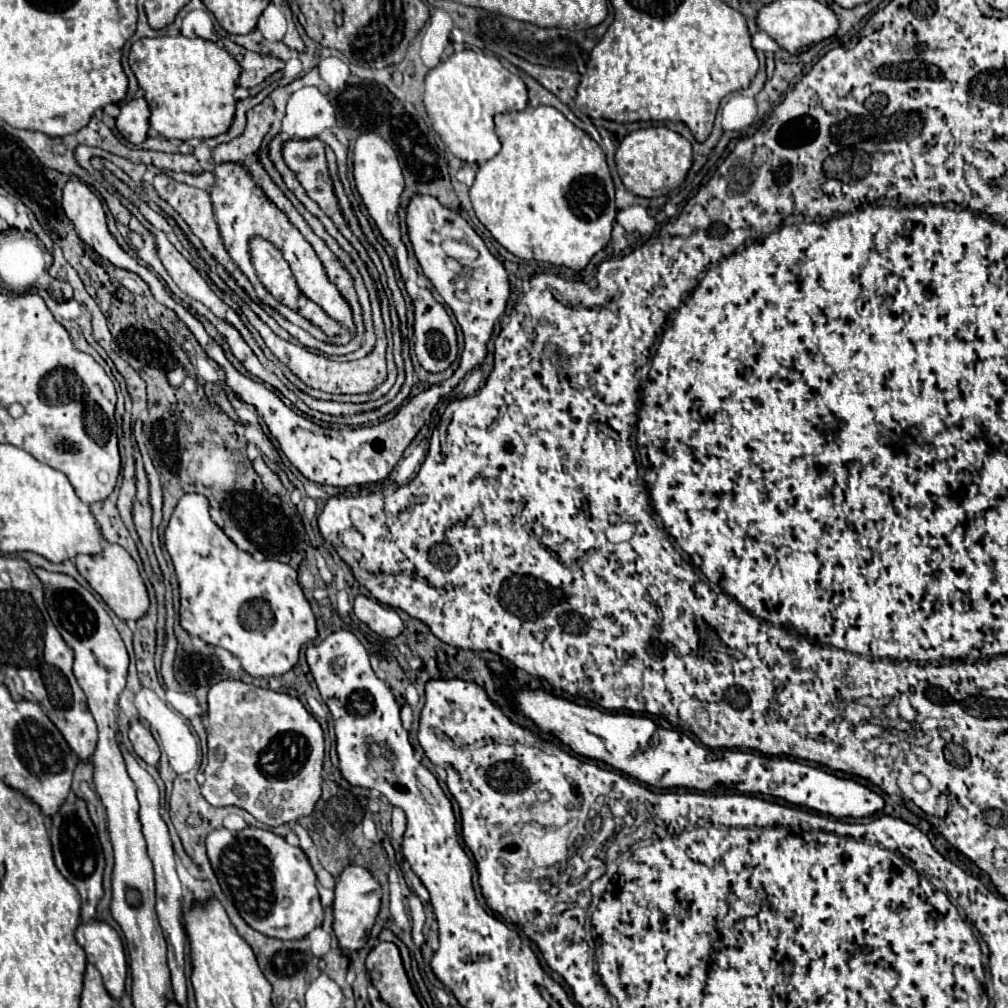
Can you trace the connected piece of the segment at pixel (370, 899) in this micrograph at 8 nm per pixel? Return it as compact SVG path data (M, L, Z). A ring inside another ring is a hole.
M347 866L335 884L333 930L339 940L339 946L345 948L349 954L367 944L367 936L379 912L379 904L381 904L381 884L371 876L371 872L361 866Z

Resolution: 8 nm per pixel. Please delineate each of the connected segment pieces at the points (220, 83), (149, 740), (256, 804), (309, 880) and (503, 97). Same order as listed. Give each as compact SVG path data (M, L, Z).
M159 36L141 38L131 46L129 66L145 90L145 100L151 108L149 124L169 140L189 142L193 138L207 140L225 134L235 118L233 92L241 74L241 66L231 54L203 38Z
M131 722L129 728L129 740L133 744L133 750L139 758L143 758L149 766L159 766L159 758L161 758L161 750L155 742L155 738L151 736L151 732L141 724L141 722Z
M221 680L221 682L213 684L207 700L209 700L209 710L207 710L207 746L209 746L207 758L209 758L209 762L207 762L207 768L205 768L205 782L201 786L201 794L205 796L205 800L211 806L239 806L267 826L279 826L279 824L287 824L291 820L299 820L303 816L309 816L315 808L315 802L321 798L325 736L323 736L319 722L313 718L313 714L307 712L303 702L297 696L291 696L287 692L275 692L275 690L269 690L269 688L259 688L259 686L253 686L253 684L245 684L241 680Z
M227 828L213 830L207 840L207 856L211 860L211 866L215 870L215 876L219 880L221 890L225 896L235 904L241 918L257 932L279 938L279 940L299 940L305 938L313 928L321 926L323 922L323 908L319 902L319 890L317 890L317 876L305 856L305 852L299 846L291 846L285 842L285 838L273 834L271 830L263 828L245 828L239 832L231 832Z
M461 50L429 70L425 78L425 110L449 152L473 166L499 154L501 143L495 134L494 116L499 112L519 112L529 104L525 82L509 72L495 56Z

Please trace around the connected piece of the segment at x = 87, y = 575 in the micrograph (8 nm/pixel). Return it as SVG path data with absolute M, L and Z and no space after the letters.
M105 544L101 556L79 556L75 558L75 566L79 574L89 582L89 586L105 600L105 604L121 620L139 620L147 614L149 594L147 594L145 582L139 574L137 562L119 544Z

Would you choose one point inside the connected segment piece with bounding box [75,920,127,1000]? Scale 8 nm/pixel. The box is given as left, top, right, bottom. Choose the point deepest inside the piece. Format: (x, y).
(104, 949)

